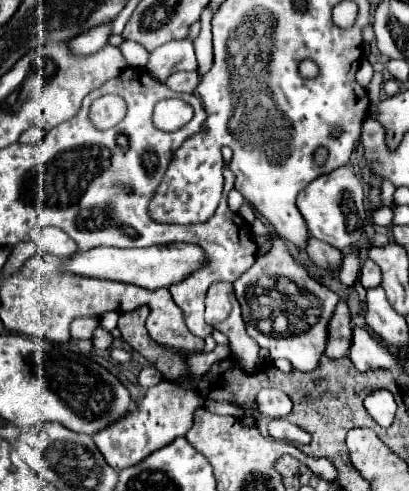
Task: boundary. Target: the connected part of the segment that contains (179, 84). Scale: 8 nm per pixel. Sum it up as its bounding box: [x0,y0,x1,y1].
[165,72,199,92]

